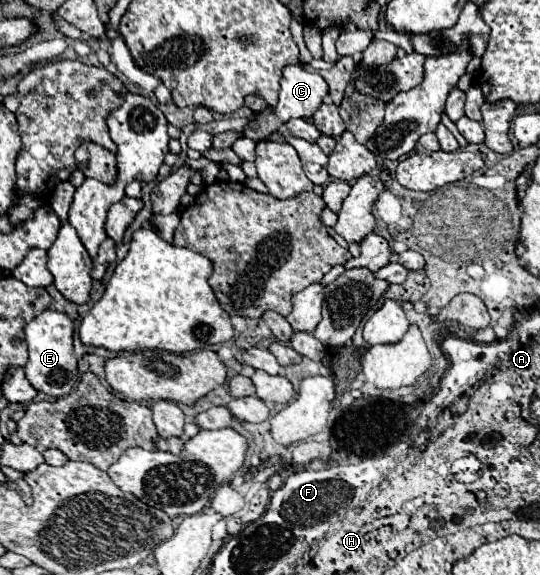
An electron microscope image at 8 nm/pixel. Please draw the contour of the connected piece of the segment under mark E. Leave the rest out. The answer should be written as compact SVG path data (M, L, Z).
M47 309L27 323L25 339L29 345L29 361L25 365L27 381L49 397L65 397L79 385L77 355L73 351L73 323L65 313Z

